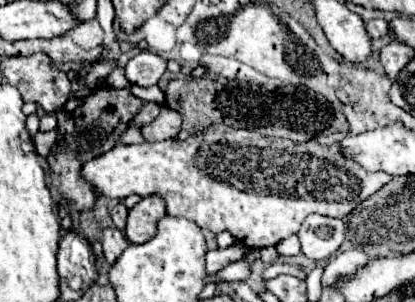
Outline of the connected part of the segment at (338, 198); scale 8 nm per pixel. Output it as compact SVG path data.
M210 125L206 127L204 131L200 133L194 133L190 135L186 141L180 141L180 139L166 139L166 141L156 141L156 143L140 143L140 145L116 145L114 149L110 149L108 153L92 159L90 163L86 163L82 167L82 175L96 187L96 191L100 195L106 195L106 197L118 197L118 199L124 199L132 193L140 195L140 197L146 197L146 195L160 195L164 201L166 201L166 207L168 207L168 215L180 215L180 217L186 217L186 219L192 219L198 227L204 227L204 229L210 229L212 233L220 233L220 231L230 231L240 243L246 241L248 247L274 247L278 245L282 239L298 233L302 221L310 215L310 213L320 213L320 215L328 215L328 217L340 217L344 219L346 215L350 215L354 211L354 207L358 203L362 203L364 199L368 199L370 195L374 195L378 189L382 189L386 183L392 181L392 175L390 173L382 173L382 171L376 171L376 173L370 173L366 169L362 169L362 165L358 165L356 161L346 161L346 157L342 157L340 149L336 145L320 145L318 141L306 141L306 143L296 143L296 141L290 141L290 139L280 139L280 137L264 137L260 133L254 133L254 131L248 131L248 129L236 129L236 127L226 127L226 125Z

